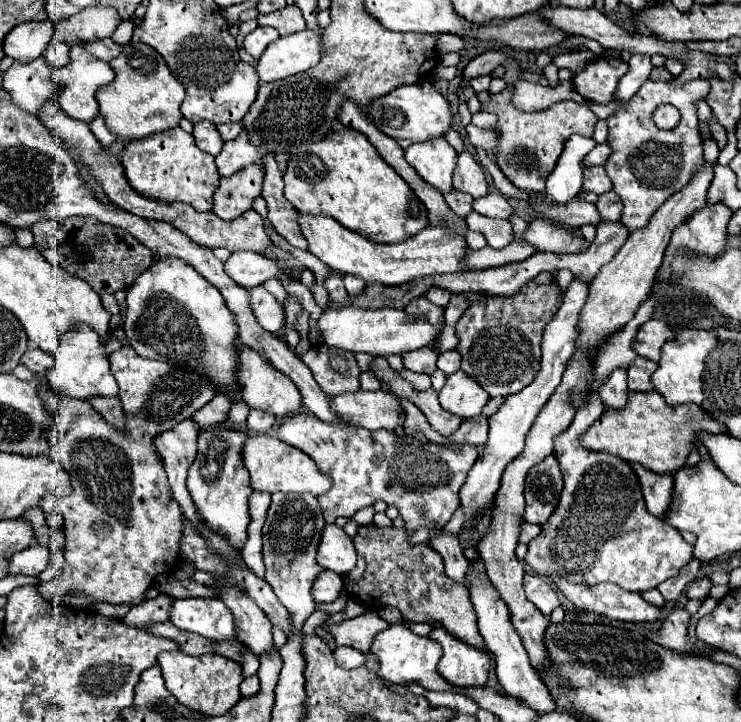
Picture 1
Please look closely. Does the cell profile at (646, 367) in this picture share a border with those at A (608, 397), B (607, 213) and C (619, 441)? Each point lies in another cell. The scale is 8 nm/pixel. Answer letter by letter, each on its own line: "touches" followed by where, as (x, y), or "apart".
A: touches (627, 380)
B: apart
C: touches (640, 391)

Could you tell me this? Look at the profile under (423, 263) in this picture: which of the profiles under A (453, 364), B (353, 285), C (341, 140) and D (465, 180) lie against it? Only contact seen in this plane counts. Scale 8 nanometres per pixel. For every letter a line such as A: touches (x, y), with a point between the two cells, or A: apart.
A: apart
B: touches (355, 276)
C: touches (358, 232)
D: apart

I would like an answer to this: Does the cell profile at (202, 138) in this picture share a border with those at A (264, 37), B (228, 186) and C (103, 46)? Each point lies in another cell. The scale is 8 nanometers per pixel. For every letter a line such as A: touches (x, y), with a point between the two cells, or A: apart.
A: apart
B: apart
C: apart

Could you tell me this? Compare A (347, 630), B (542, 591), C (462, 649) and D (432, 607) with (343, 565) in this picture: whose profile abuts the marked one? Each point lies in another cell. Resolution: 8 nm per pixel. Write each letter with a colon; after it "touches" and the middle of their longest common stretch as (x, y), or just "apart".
A: apart
B: apart
C: apart
D: touches (354, 546)

